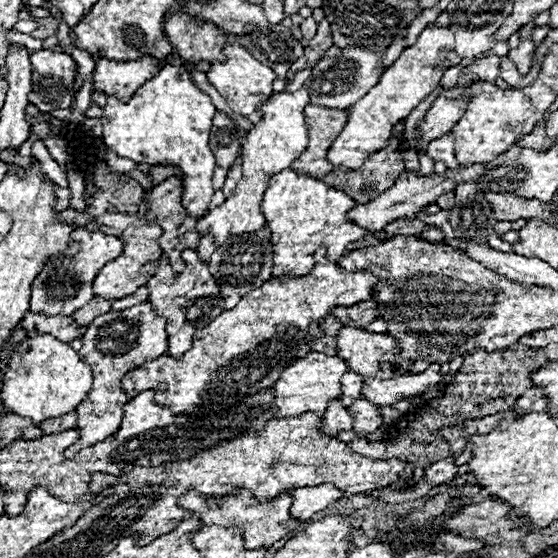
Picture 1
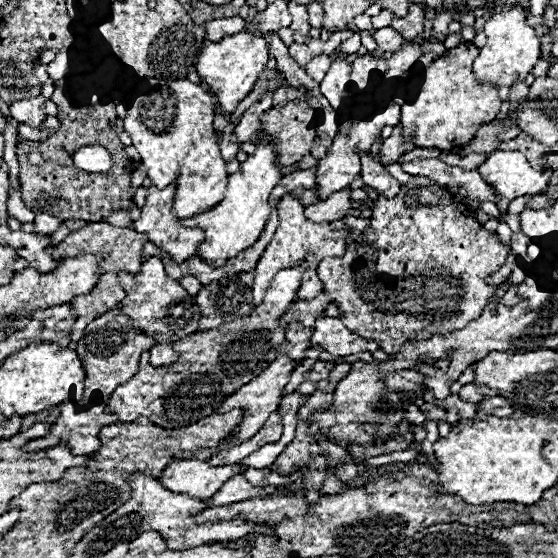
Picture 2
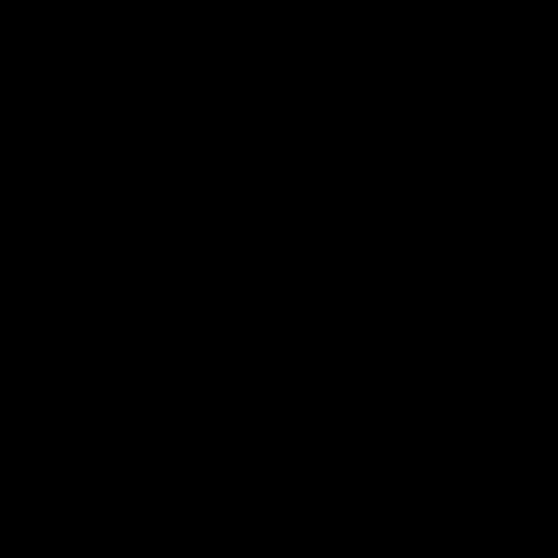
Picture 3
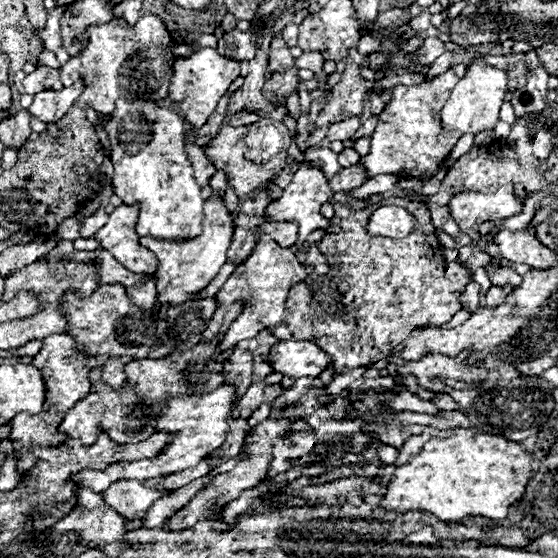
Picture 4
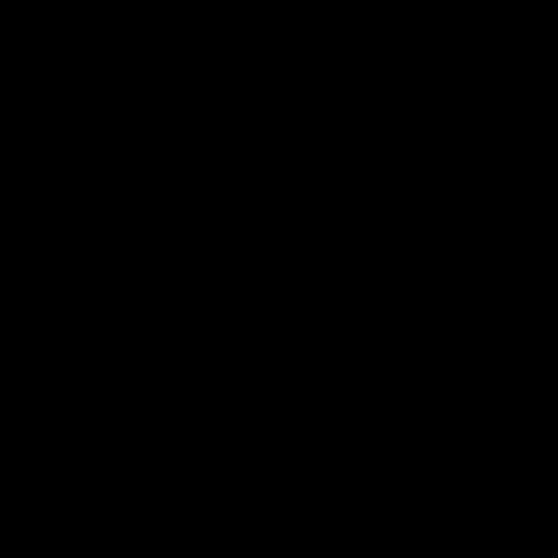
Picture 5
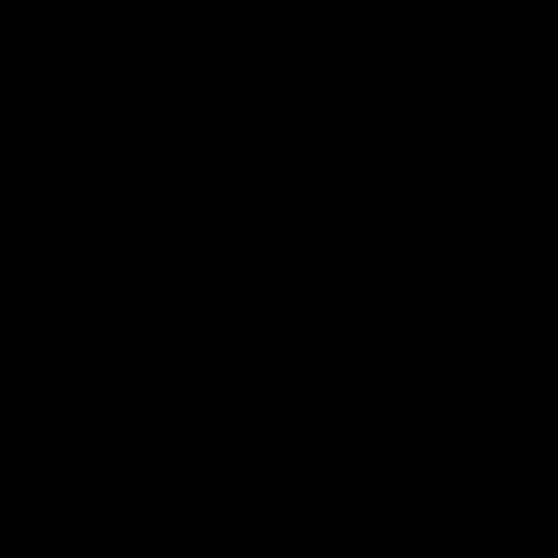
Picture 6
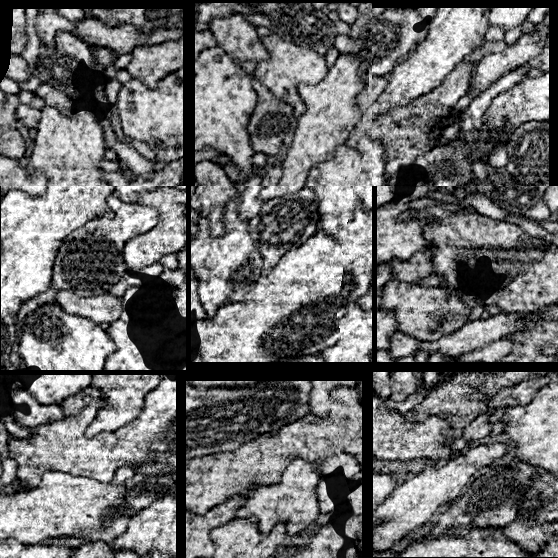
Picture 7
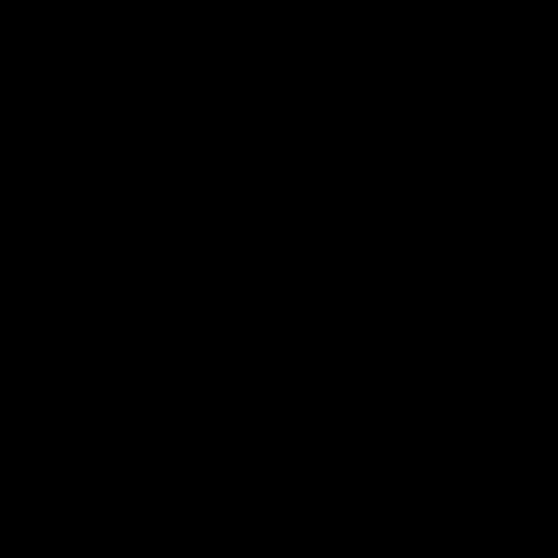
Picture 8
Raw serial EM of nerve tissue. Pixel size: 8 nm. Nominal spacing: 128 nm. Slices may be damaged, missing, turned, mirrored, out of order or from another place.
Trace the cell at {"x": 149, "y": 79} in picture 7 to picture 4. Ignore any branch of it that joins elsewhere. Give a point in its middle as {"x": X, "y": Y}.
{"x": 49, "y": 106}

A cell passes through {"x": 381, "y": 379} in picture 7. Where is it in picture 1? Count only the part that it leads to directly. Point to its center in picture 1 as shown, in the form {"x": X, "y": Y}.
{"x": 338, "y": 419}

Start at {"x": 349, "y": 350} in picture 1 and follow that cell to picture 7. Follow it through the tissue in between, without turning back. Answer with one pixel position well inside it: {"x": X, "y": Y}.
{"x": 428, "y": 312}

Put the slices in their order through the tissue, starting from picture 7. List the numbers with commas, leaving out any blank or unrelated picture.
7, 1, 2, 4

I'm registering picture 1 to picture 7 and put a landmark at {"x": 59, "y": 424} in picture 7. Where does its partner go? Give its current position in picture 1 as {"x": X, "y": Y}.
{"x": 49, "y": 441}

